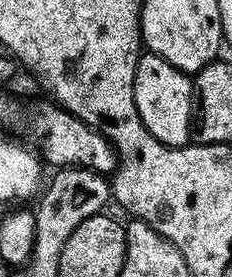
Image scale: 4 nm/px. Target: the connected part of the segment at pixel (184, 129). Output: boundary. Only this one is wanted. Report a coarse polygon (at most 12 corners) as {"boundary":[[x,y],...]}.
{"boundary":[[161,55],[135,72],[141,123],[161,143],[193,137],[193,81]]}

